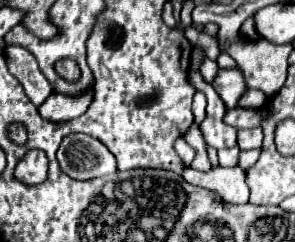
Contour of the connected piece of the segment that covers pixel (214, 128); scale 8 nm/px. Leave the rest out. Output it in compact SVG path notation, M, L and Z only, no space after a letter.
M190 70L188 78L192 80L192 86L198 88L200 92L204 92L206 98L208 98L206 120L200 124L200 130L202 130L202 136L204 136L206 144L216 148L216 150L236 146L236 130L222 122L226 106L224 106L224 102L220 102L220 96L216 94L216 90L196 70Z

